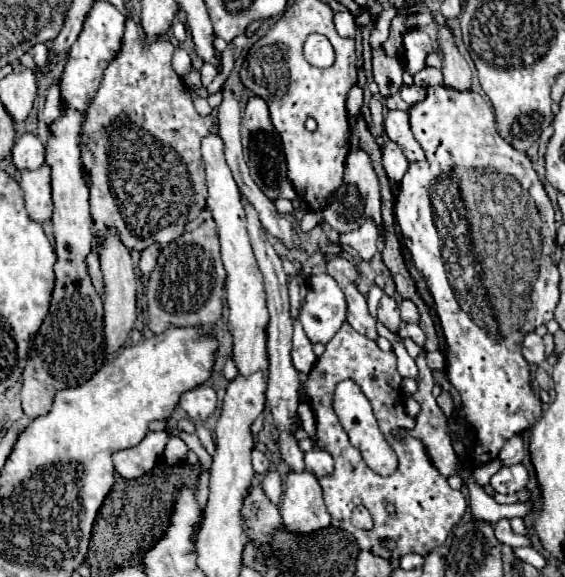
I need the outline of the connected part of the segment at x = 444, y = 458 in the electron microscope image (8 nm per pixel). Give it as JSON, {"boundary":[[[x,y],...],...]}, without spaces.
{"boundary":[[[422,349],[422,353],[416,357],[416,365],[418,365],[418,369],[420,369],[420,383],[418,383],[418,391],[416,391],[412,397],[420,403],[422,409],[420,409],[420,413],[418,413],[418,417],[416,417],[415,427],[407,431],[407,434],[420,439],[424,445],[426,445],[426,453],[430,455],[432,463],[436,465],[436,469],[438,469],[442,475],[450,477],[450,475],[456,473],[456,457],[458,457],[458,455],[456,455],[456,451],[452,449],[452,441],[450,441],[448,425],[446,425],[446,415],[442,413],[442,409],[440,409],[438,403],[436,403],[436,397],[432,395],[434,379],[432,379],[432,371],[430,371],[428,365],[426,365],[426,351],[424,351],[424,349]]]}

